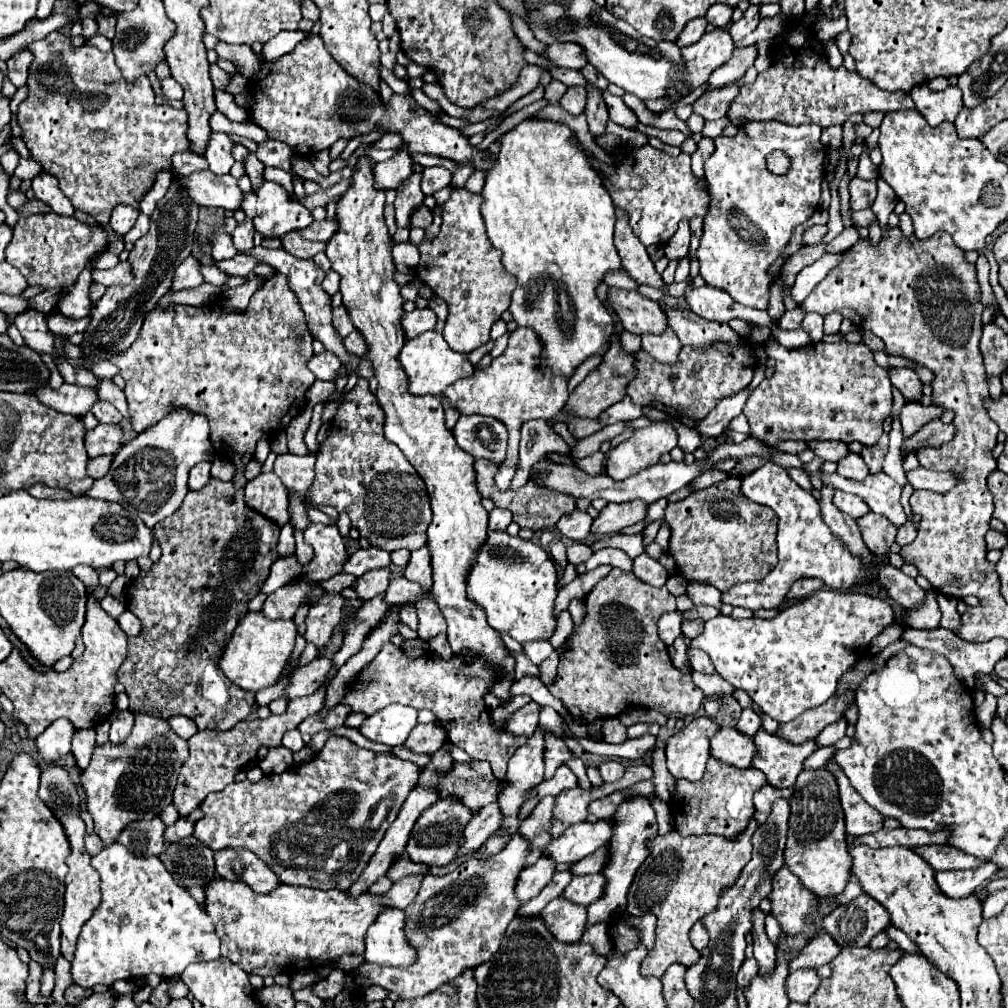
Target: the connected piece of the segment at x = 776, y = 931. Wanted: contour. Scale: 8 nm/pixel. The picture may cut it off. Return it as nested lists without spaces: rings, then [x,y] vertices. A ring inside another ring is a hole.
[[[770,914],[766,916],[766,934],[768,934],[772,944],[778,944],[778,940],[780,940],[780,924],[776,924],[776,920]]]

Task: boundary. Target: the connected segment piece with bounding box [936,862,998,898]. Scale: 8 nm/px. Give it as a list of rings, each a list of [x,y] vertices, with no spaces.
[[[986,862],[984,868],[976,870],[960,870],[960,872],[936,872],[936,880],[940,890],[950,898],[964,898],[974,894],[980,886],[984,886],[998,870],[996,862]]]

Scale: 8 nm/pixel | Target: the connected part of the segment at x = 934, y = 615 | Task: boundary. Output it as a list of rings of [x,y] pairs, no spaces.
[[[928,590],[928,604],[924,608],[918,608],[918,612],[906,612],[898,620],[910,628],[926,628],[934,630],[940,624],[940,608],[936,602],[936,590]]]

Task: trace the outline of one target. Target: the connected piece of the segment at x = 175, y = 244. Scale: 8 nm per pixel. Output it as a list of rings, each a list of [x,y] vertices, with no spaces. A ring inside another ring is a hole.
[[[174,178],[170,190],[156,204],[156,210],[150,216],[150,232],[140,240],[136,240],[134,248],[130,250],[128,260],[134,266],[136,284],[112,286],[92,306],[92,312],[90,312],[92,322],[84,332],[84,342],[82,342],[82,348],[90,362],[96,362],[100,358],[104,360],[118,352],[124,352],[138,338],[144,316],[150,310],[154,310],[162,294],[170,290],[174,270],[180,266],[180,262],[186,256],[192,254],[196,222],[198,222],[198,206]]]

